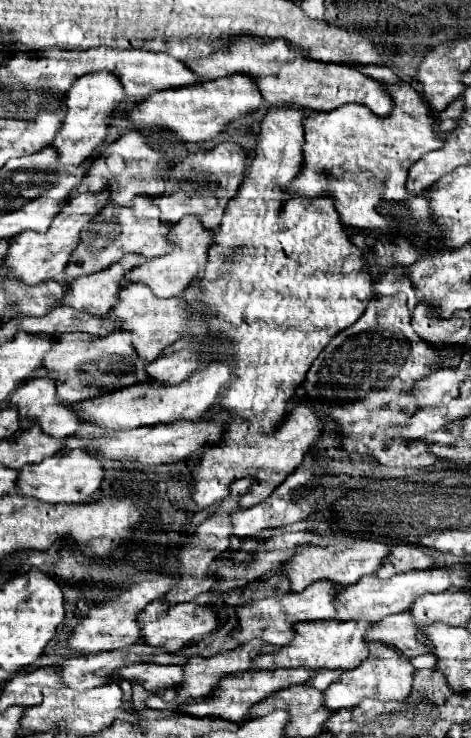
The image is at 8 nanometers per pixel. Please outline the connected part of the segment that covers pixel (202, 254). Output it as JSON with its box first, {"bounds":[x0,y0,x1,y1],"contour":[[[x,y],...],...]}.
{"bounds":[130,215,216,297],"contour":[[[196,215],[184,217],[182,221],[178,221],[178,225],[172,225],[172,231],[170,231],[170,239],[176,243],[174,251],[164,257],[150,259],[150,261],[146,261],[146,265],[140,265],[138,269],[134,269],[134,273],[130,273],[130,281],[150,285],[150,289],[154,291],[156,297],[180,295],[184,289],[190,287],[192,279],[198,279],[198,275],[204,271],[204,267],[208,263],[208,251],[214,245],[214,233],[216,231],[206,229],[202,225],[200,217],[196,217]]]}

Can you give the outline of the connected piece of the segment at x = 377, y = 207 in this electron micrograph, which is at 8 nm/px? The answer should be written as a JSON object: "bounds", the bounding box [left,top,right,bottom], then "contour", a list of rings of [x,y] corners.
{"bounds":[286,85,448,253],"contour":[[[386,85],[390,89],[390,95],[394,97],[394,113],[390,117],[374,117],[370,109],[364,105],[344,105],[334,111],[316,113],[306,117],[304,131],[306,131],[306,143],[304,143],[304,169],[302,173],[286,187],[286,193],[296,193],[302,197],[316,197],[316,195],[330,195],[336,199],[336,209],[340,213],[340,219],[346,227],[354,229],[376,229],[376,231],[398,231],[406,233],[412,225],[418,223],[430,223],[430,245],[422,245],[422,253],[442,253],[448,251],[442,243],[438,243],[440,227],[432,217],[430,199],[422,195],[412,195],[406,189],[406,173],[408,169],[422,159],[428,151],[440,149],[444,139],[442,133],[436,131],[438,117],[434,117],[432,107],[422,99],[422,95],[412,85]]]}

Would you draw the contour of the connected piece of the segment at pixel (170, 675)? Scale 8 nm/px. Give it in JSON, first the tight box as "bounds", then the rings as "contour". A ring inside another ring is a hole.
{"bounds":[116,663,184,691],"contour":[[[156,663],[124,667],[116,673],[118,679],[138,681],[146,691],[172,687],[182,681],[182,675],[184,675],[184,665],[156,665]]]}

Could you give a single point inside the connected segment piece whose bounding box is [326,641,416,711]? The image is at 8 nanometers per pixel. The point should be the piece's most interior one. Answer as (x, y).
(388, 675)

